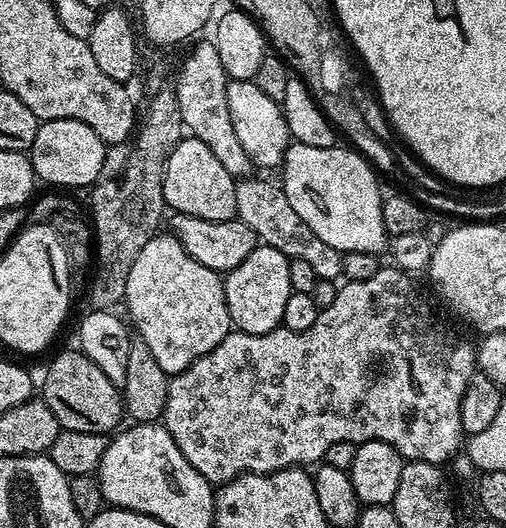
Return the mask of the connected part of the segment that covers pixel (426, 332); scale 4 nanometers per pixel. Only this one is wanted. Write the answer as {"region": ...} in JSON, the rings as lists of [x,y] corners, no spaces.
{"region":[[[381,266],[375,274],[371,274],[371,278],[342,283],[335,294],[335,302],[318,311],[315,323],[308,330],[296,332],[282,326],[273,332],[258,336],[231,330],[227,338],[223,338],[219,346],[215,346],[215,350],[203,354],[203,358],[187,366],[187,370],[183,370],[169,381],[163,423],[171,438],[175,438],[175,446],[183,450],[183,458],[187,458],[187,462],[191,462],[191,466],[195,466],[195,470],[199,470],[199,474],[203,474],[203,478],[207,478],[214,486],[225,484],[228,480],[234,480],[247,472],[278,472],[290,466],[316,465],[324,461],[327,446],[335,442],[359,445],[378,440],[395,446],[395,450],[399,450],[399,454],[406,461],[422,460],[438,466],[448,465],[463,448],[459,414],[463,390],[467,390],[467,382],[471,382],[475,375],[477,353],[473,344],[469,345],[467,341],[452,336],[443,325],[437,324],[432,310],[425,305],[420,290],[413,285],[413,280],[414,277],[408,272],[401,272],[392,266]]]}

